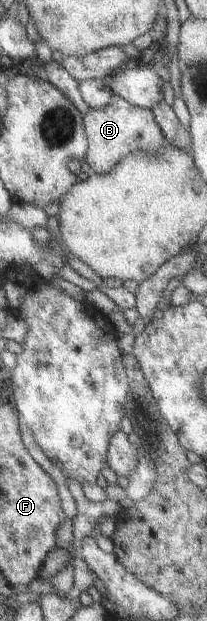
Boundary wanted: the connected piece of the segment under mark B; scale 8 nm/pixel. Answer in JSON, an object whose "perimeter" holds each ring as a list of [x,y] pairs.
{"perimeter":[[[115,95],[101,109],[88,107],[82,115],[82,126],[87,142],[85,161],[95,174],[109,171],[131,150],[139,149],[144,154],[155,154],[164,145],[164,137],[155,123],[152,111],[131,105]]]}

